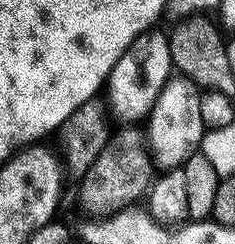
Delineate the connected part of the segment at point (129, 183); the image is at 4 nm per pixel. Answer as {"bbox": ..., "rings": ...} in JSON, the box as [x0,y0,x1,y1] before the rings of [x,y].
{"bbox":[78,127,151,219],"rings":[[[123,127],[120,133],[112,132],[107,138],[107,146],[101,151],[101,155],[97,155],[97,159],[93,159],[93,163],[89,167],[89,171],[78,182],[79,185],[79,205],[85,212],[91,216],[91,219],[107,219],[112,214],[119,212],[120,209],[126,209],[130,206],[142,192],[146,192],[149,181],[146,178],[149,175],[149,167],[151,161],[145,146],[145,137],[142,132],[139,133],[138,128]]]}

